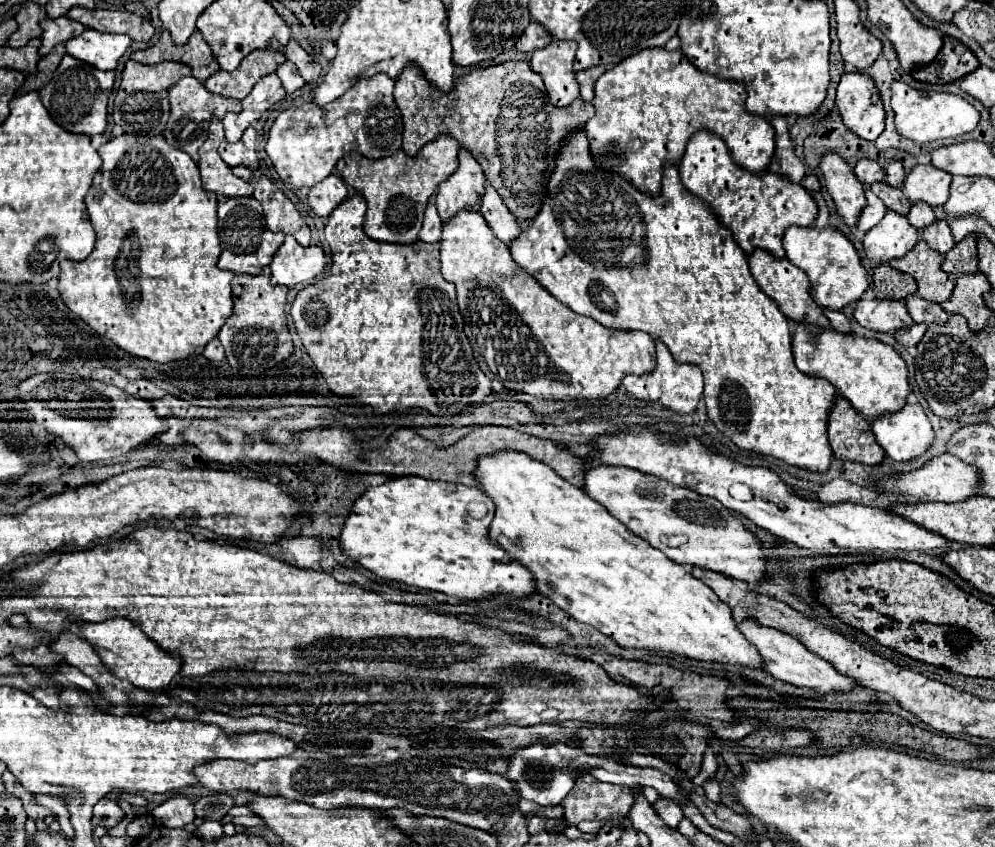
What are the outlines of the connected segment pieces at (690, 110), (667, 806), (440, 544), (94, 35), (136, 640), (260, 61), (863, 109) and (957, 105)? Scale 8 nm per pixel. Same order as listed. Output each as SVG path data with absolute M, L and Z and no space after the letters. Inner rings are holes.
M651 47L647 51L639 51L631 55L631 59L623 59L623 63L617 63L613 69L605 71L595 83L595 115L587 121L585 127L595 165L599 169L615 171L629 179L639 191L655 195L661 189L663 163L677 163L689 137L697 129L707 127L727 143L735 163L749 171L765 171L775 151L775 131L769 119L759 119L759 115L751 115L743 107L745 95L747 89L743 83L727 83L727 79L719 79L717 75L707 75L705 71L695 69L695 65L687 61L681 49L667 51L663 47Z
M661 797L661 799L655 801L653 807L655 807L657 815L659 815L671 829L677 829L677 823L683 819L683 811L681 811L681 807L679 807L675 801Z
M413 475L389 477L383 485L369 487L353 503L341 527L339 547L377 577L441 591L463 601L497 593L531 595L535 593L533 575L487 537L493 509L491 499L475 487ZM471 501L483 501L489 507L487 517L471 517L467 511Z
M85 29L81 35L65 43L69 55L103 71L115 69L119 57L127 51L129 45L131 39L127 39L127 35L107 35L91 29Z
M113 617L103 623L79 623L79 631L83 639L95 647L95 653L101 657L103 665L117 677L127 679L135 687L145 691L167 691L171 677L177 675L177 669L181 669L181 659L177 655L171 655L169 651L163 651L155 641L147 639L139 627L127 617Z
M251 51L247 59L235 69L235 71L217 71L211 75L211 79L205 79L205 87L211 93L233 97L233 99L245 99L253 85L267 73L273 73L281 63L285 61L285 55L281 51Z
M843 73L835 105L843 123L867 141L875 141L885 129L885 109L875 81L867 73Z
M893 81L891 85L891 107L895 111L895 127L897 131L913 139L917 143L929 143L935 139L945 137L957 137L963 133L969 133L979 123L979 111L963 97L953 93L941 93L941 91L919 91L909 87L903 81Z

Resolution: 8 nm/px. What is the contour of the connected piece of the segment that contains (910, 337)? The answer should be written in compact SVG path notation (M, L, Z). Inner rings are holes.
M913 323L911 327L905 327L903 331L895 333L895 339L905 345L905 347L915 347L919 343L919 339L923 337L923 333L927 331L925 323Z

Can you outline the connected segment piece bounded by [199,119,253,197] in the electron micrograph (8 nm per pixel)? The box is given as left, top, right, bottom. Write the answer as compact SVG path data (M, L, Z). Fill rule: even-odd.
M211 119L207 141L199 149L199 169L203 189L225 197L245 197L251 195L253 187L241 177L231 173L231 167L219 157L217 147L223 141L223 125L219 119Z

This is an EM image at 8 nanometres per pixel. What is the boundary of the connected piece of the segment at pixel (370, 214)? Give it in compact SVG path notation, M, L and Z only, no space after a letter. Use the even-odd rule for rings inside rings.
M447 135L423 145L415 157L407 155L403 149L395 151L387 159L367 159L359 153L343 155L337 163L337 173L367 201L367 215L363 231L375 241L387 243L413 243L421 229L423 211L437 189L437 185L447 179L457 169L459 143Z

